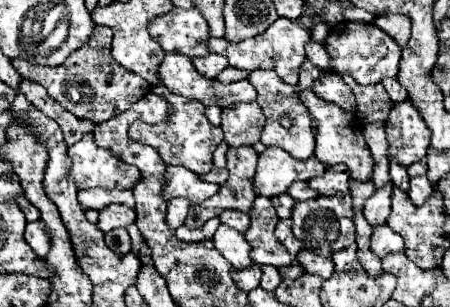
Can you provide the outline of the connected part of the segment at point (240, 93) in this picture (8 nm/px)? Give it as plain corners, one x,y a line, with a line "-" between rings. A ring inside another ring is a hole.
165,54
165,60
159,66
159,74
161,74
161,82
169,88
169,92
199,100
205,104
205,107
209,104
217,104
220,108
225,108
233,102
249,103
257,98
257,92
249,80
240,80
226,85
217,79
201,78
201,74
197,74
197,70
193,70
191,60
181,56
181,54

